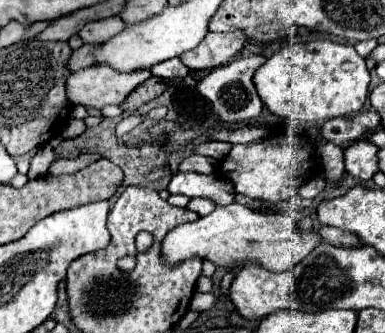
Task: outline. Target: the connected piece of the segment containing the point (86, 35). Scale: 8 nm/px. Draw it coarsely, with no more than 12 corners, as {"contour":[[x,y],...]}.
{"contour":[[120,17],[86,23],[84,43],[104,43],[126,23]]}

